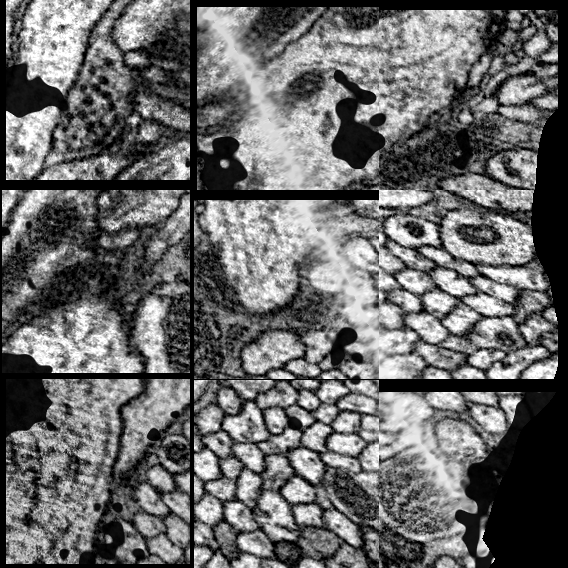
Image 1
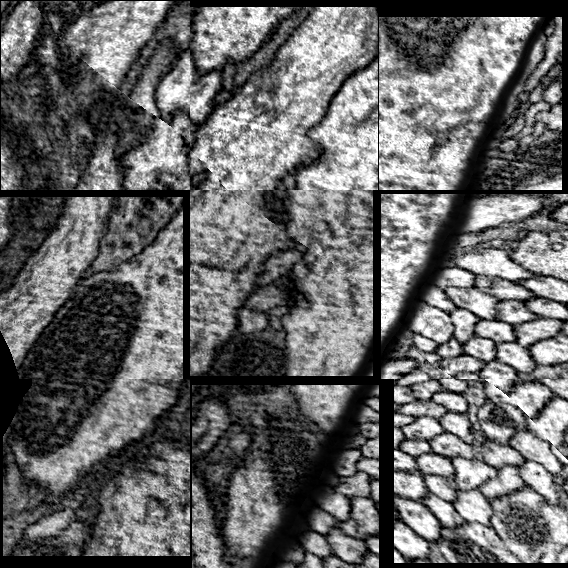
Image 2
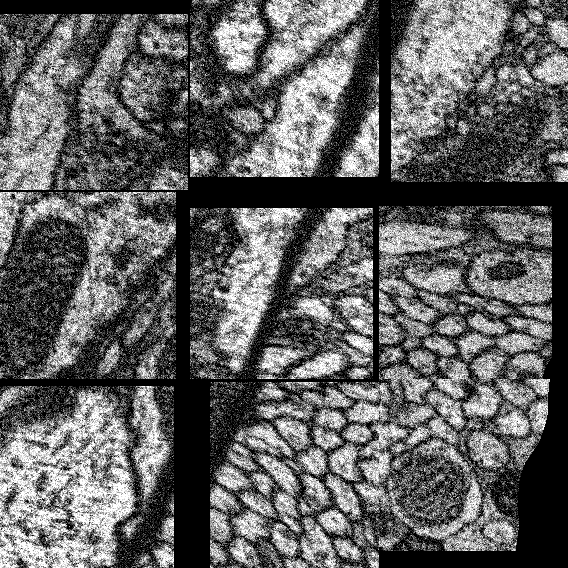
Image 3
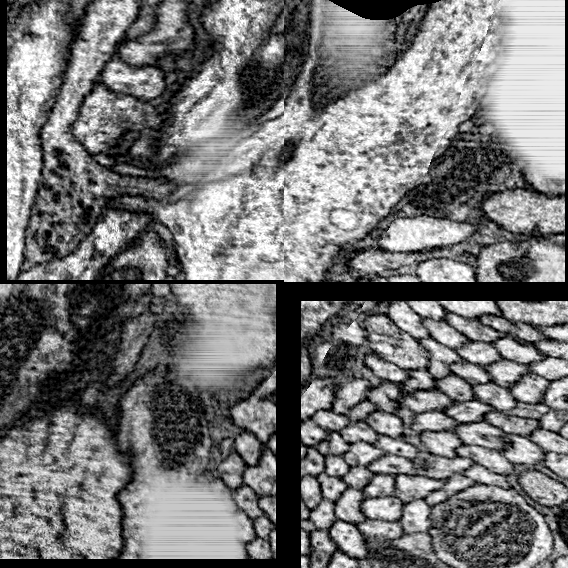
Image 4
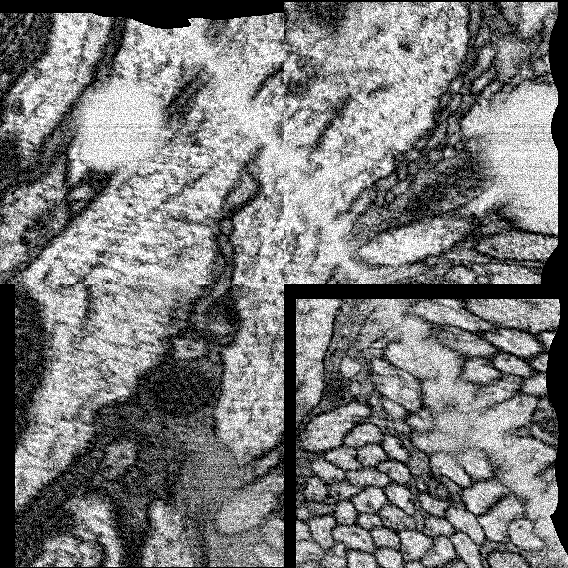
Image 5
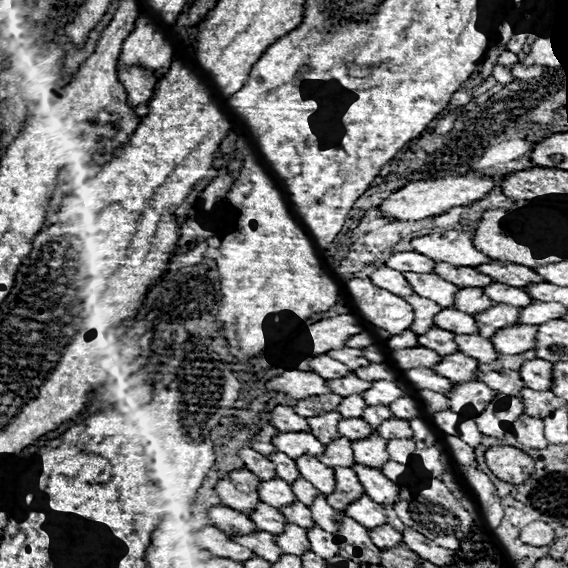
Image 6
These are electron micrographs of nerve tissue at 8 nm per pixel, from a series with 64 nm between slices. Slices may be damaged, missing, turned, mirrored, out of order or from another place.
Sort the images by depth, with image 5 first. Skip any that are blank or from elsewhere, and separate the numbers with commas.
5, 2, 6, 3, 4, 1

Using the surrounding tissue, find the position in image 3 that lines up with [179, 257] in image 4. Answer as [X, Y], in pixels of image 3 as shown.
[233, 241]

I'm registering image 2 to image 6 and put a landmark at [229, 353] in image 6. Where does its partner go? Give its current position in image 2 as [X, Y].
[317, 424]

